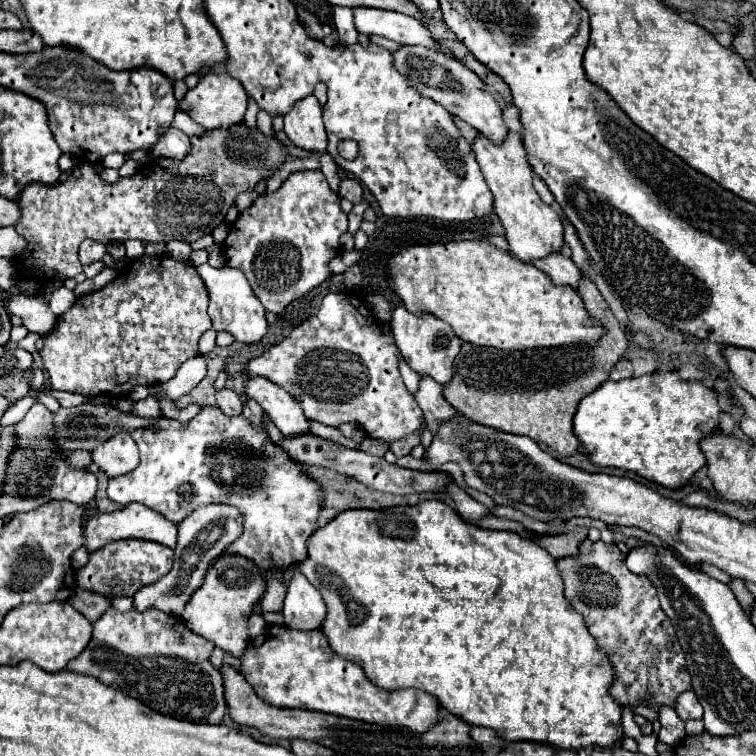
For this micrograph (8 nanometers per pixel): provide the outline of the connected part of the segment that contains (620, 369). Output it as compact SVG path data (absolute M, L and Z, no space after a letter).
M623 358L613 370L611 370L611 380L623 380L623 378L631 378L633 376L633 364L631 364L631 360L627 360L627 358Z

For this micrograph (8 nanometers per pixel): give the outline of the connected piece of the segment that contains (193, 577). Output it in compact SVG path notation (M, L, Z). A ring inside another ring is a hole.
M209 504L191 512L179 524L179 538L171 572L161 580L157 580L157 584L147 584L145 588L139 588L133 596L133 608L135 610L157 608L161 612L169 612L171 616L181 616L181 608L185 608L189 596L203 584L205 572L213 564L213 560L219 558L229 548L229 544L233 544L241 536L241 532L243 532L243 516L233 506Z

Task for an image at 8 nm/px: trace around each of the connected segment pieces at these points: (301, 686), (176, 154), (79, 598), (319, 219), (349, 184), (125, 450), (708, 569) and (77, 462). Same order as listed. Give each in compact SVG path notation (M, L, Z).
M267 626L261 636L247 646L241 670L257 696L279 708L305 708L327 714L339 714L353 720L375 722L381 726L405 726L413 732L425 732L437 724L439 704L423 690L383 690L373 686L363 668L341 660L325 640L323 632L291 630L285 626Z
M169 128L169 132L151 148L153 156L163 156L163 158L175 158L183 160L191 150L191 140L187 134L183 134L177 128Z
M77 590L71 598L69 604L81 612L89 622L95 622L107 608L109 608L109 598L101 596L101 594L93 592L85 592L85 590Z
M301 170L289 174L277 192L265 192L241 212L225 240L227 264L245 272L253 292L267 312L281 312L287 304L323 284L329 276L329 262L341 252L339 238L347 232L347 214L339 206L341 198L329 188L321 170Z
M347 178L347 180L343 180L341 186L339 186L339 196L351 200L353 204L357 204L357 202L363 200L363 188L361 188L361 184L359 184L357 180Z
M119 432L111 440L93 450L93 462L109 476L121 476L137 468L139 450L127 432Z
M701 564L700 567L703 572L709 574L709 576L725 584L729 584L729 582L731 581L731 577L728 574L726 574L725 572L723 572L722 570L718 569L717 567L713 565Z
M73 450L69 454L69 462L73 466L77 466L77 468L87 468L91 464L91 452L87 452L87 450Z

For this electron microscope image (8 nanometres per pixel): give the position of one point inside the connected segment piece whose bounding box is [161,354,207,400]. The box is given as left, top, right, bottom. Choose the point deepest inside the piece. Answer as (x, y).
(193, 371)

